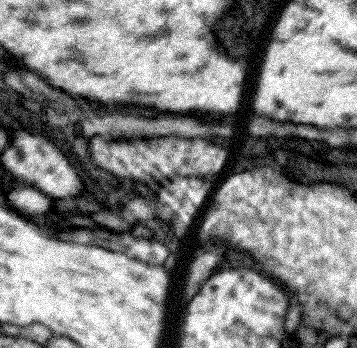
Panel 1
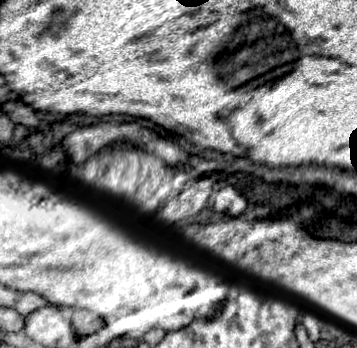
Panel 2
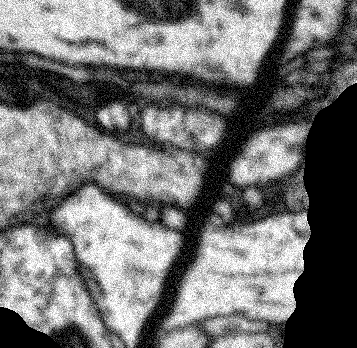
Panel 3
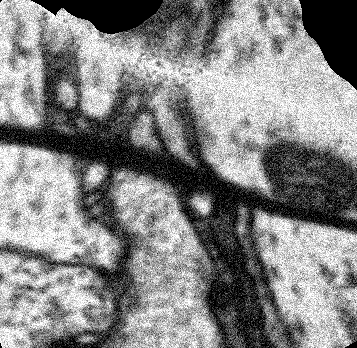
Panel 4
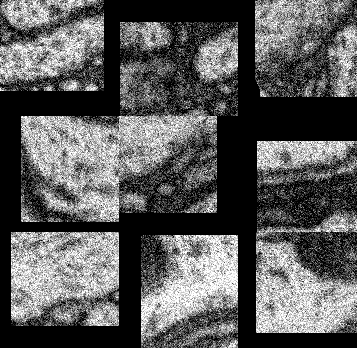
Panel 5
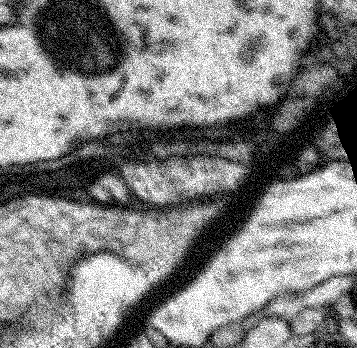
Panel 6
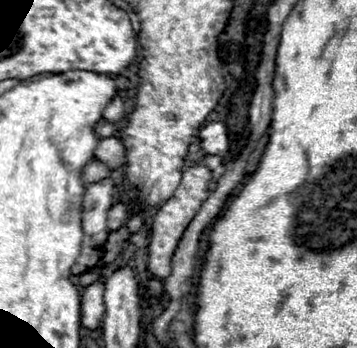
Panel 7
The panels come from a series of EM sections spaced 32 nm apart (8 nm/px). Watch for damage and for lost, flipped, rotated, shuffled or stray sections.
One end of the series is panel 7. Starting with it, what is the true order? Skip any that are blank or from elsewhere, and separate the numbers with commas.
7, 1, 4, 3, 5, 2, 6

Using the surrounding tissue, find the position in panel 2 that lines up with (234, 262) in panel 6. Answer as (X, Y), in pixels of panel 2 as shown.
(77, 259)

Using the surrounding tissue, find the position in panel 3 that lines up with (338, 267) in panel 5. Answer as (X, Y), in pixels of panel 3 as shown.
(142, 4)

